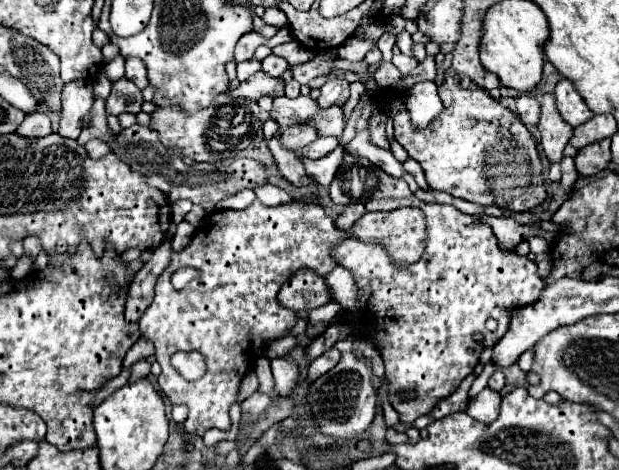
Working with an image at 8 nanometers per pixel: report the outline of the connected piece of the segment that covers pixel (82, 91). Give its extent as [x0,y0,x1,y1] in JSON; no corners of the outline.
[59,81,95,139]

